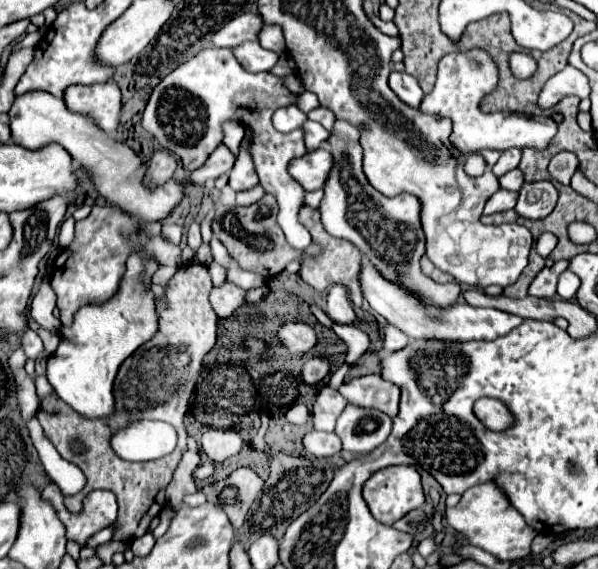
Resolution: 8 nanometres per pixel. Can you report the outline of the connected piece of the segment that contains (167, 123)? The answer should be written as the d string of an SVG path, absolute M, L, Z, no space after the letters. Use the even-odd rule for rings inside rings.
M205 49L197 53L187 63L179 65L171 71L151 93L147 107L141 117L141 125L149 131L161 149L171 151L179 157L185 171L195 171L203 167L207 157L221 143L221 125L229 119L237 119L243 123L247 133L253 133L251 155L257 167L259 181L263 189L275 195L279 203L277 223L285 231L285 237L291 247L305 249L311 245L309 229L299 221L299 209L305 205L305 189L287 173L287 165L291 159L305 155L307 147L303 143L303 129L295 129L291 133L279 133L271 125L271 115L285 105L295 103L307 113L319 105L317 97L309 91L301 95L293 95L285 89L279 77L271 73L249 73L239 61L235 61L231 49Z

